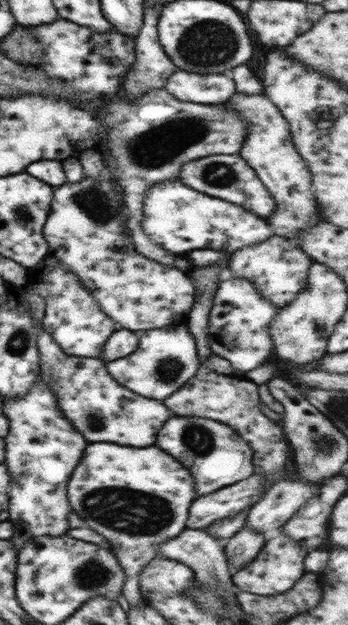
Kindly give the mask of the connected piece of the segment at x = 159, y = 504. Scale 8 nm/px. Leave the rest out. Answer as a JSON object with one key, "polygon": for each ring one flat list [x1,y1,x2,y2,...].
{"polygon":[[108,442,90,444,76,466,70,482,68,482,68,500,84,524,104,536,112,554,116,555,119,565,125,570,126,580,122,589,123,595,130,606,141,606,143,596,139,587,139,574,149,560,160,556,158,546,166,540,178,536,186,528,188,520,188,506,196,498,196,485,192,474,176,462,172,456,162,452,156,446,148,448,128,448]]}

